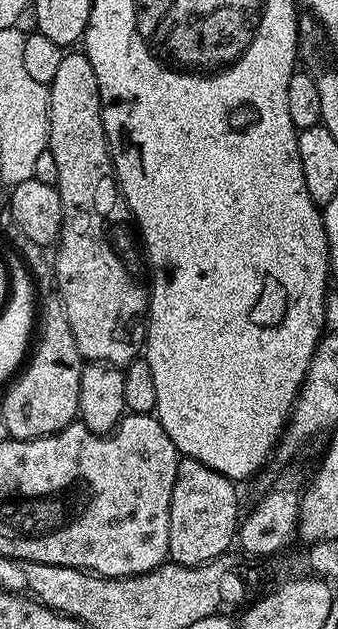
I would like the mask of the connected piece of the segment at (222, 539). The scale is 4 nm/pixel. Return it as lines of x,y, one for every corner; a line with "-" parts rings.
183,458
178,465
176,485
172,485
170,520
168,521
169,558
185,567
195,567
227,554
240,526
238,495
228,477
200,465
200,461

